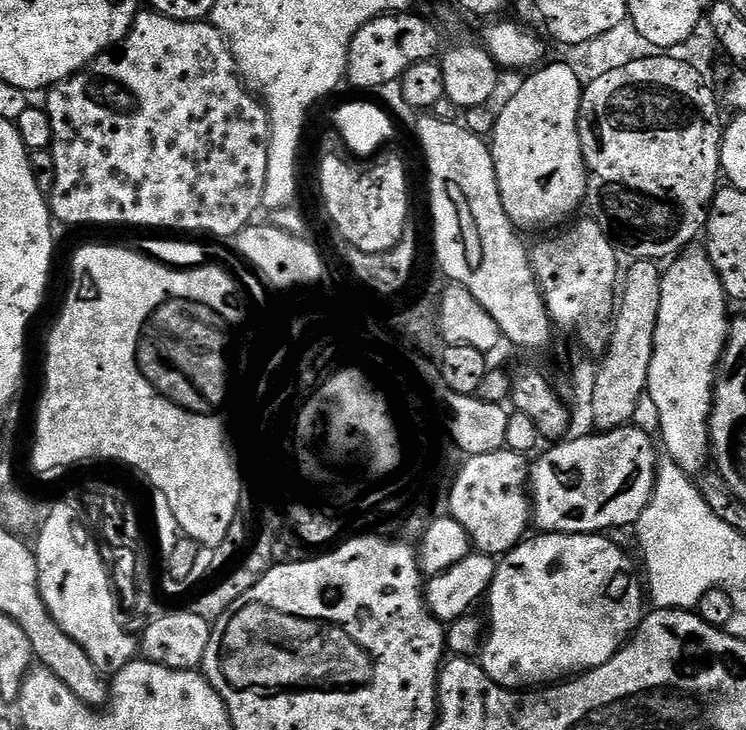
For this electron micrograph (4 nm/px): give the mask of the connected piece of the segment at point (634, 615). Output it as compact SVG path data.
M550 532L547 534L536 534L536 537L534 536L535 535L517 544L511 552L507 553L507 555L505 555L503 559L501 559L499 563L497 563L494 582L490 586L490 590L488 591L488 595L486 597L486 605L488 604L488 618L486 617L486 639L483 641L482 647L480 648L478 653L478 663L480 667L484 669L485 674L487 674L487 676L490 677L490 679L495 682L498 686L502 686L503 688L511 688L513 690L532 690L535 689L537 686L552 686L555 685L557 682L563 681L565 679L566 674L583 674L589 672L591 668L597 668L598 666L602 666L603 664L605 664L605 662L608 661L609 658L611 658L611 656L615 652L619 652L620 649L624 647L629 637L631 637L633 633L635 633L636 629L639 628L641 619L646 612L646 607L644 608L644 600L646 604L646 592L645 589L642 587L641 577L640 580L638 577L636 577L636 568L634 565L632 565L631 558L628 557L627 554L624 553L623 550L615 544L614 541L607 540L609 538L607 535Z

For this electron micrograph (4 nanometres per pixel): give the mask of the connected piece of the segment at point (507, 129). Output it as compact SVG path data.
M561 62L551 63L537 67L529 75L533 76L505 102L490 139L502 206L513 224L521 229L544 228L547 224L563 225L567 216L577 215L576 207L579 204L581 207L588 195L588 170L584 167L584 155L580 149L582 85L570 66Z

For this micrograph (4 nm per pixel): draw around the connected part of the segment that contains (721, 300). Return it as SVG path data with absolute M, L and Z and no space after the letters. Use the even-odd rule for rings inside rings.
M700 248L687 249L681 253L672 263L669 269L666 268L661 275L662 291L661 305L658 306L658 324L655 327L654 334L654 354L651 356L650 374L648 375L648 391L646 395L654 398L654 406L658 406L658 414L660 415L660 431L659 439L664 439L664 448L668 451L667 459L689 474L700 474L705 471L706 465L710 460L710 441L708 438L708 417L712 414L712 406L714 403L714 389L718 379L718 371L720 361L723 360L724 348L728 340L728 330L730 327L730 315L728 316L728 307L730 307L727 296L724 292L724 287L721 284L721 279L718 278L717 271L714 270L713 264L710 262L707 251Z

